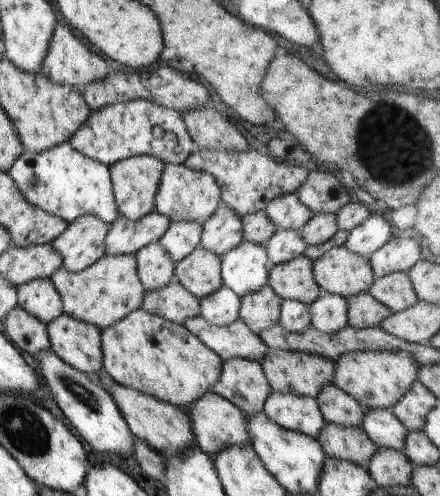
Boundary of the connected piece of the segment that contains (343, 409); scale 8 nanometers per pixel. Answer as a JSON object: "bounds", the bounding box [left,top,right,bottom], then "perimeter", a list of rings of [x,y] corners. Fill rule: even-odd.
{"bounds":[315,383,364,427],"perimeter":[[[333,383],[325,384],[315,398],[326,423],[360,427],[364,410],[358,401]]]}

